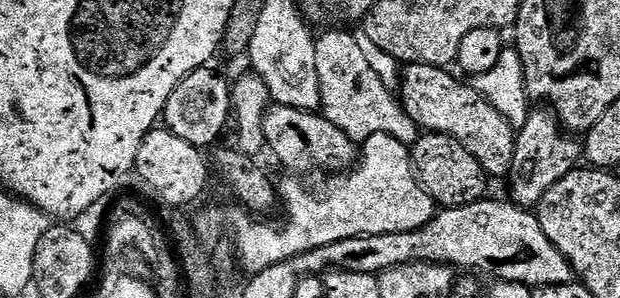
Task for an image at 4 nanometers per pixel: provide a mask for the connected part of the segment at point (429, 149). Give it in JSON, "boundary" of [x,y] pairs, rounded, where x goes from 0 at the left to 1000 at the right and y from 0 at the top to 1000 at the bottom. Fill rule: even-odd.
{"boundary":[[[684,443],[668,487],[661,490],[663,557],[669,567],[669,594],[682,617],[684,641],[702,671],[703,691],[729,701],[731,695],[750,695],[756,681],[769,681],[781,671],[789,617],[784,574],[724,453]]]}

